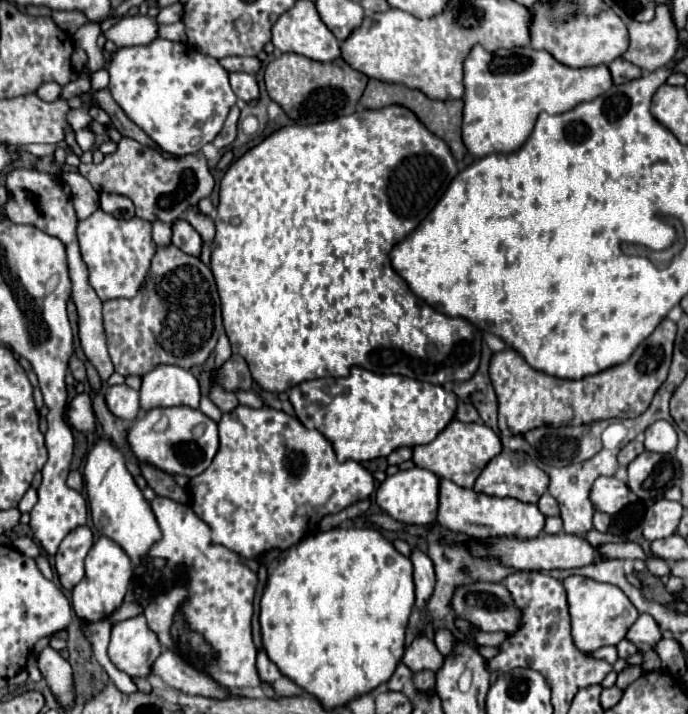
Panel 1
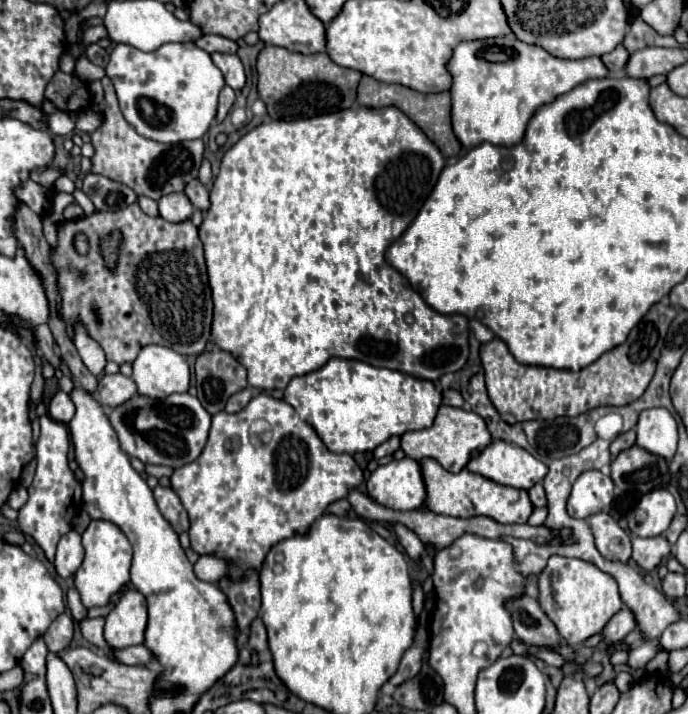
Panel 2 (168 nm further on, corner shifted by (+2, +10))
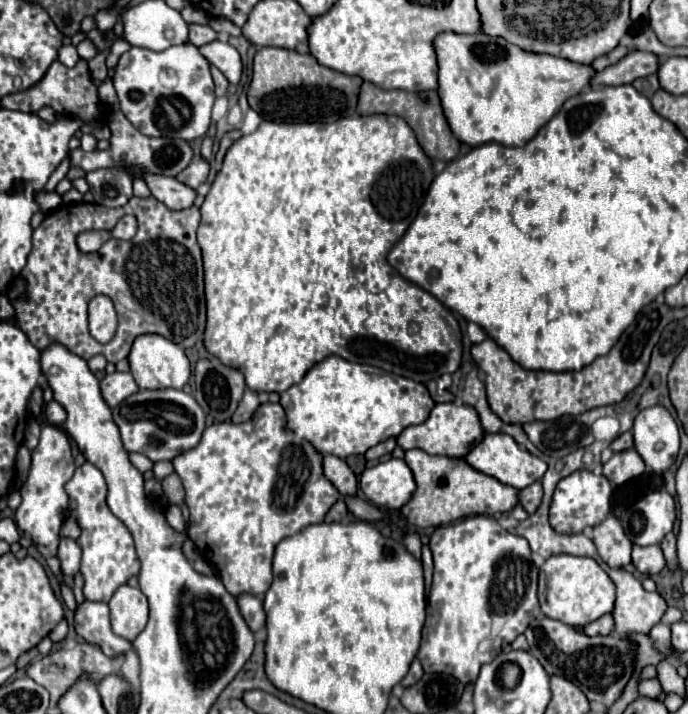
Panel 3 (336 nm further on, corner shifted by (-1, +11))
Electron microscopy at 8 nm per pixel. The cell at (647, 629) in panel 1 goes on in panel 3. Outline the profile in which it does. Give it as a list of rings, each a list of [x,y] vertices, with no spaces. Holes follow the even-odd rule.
[[[604,614],[602,618],[594,620],[592,624],[586,624],[584,626],[584,632],[588,636],[610,636],[614,632],[614,616]]]

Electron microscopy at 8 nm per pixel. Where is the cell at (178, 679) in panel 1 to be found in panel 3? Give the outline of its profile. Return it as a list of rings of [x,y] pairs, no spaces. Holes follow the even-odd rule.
[[[84,602],[74,614],[76,632],[90,644],[96,644],[106,656],[116,658],[132,650],[132,642],[120,638],[110,628],[110,610],[104,602]]]

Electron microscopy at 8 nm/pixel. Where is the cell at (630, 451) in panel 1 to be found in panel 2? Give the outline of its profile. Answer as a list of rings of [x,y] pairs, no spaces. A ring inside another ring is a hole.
[[[635,429],[621,433],[621,435],[611,443],[611,457],[617,457],[619,451],[629,449],[629,447],[633,447],[633,445],[635,445]]]

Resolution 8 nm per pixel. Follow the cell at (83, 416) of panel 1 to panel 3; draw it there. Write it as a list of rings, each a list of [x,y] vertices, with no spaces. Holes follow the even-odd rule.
[[[52,400],[52,402],[46,404],[46,418],[48,418],[50,424],[62,426],[66,422],[66,408],[62,408],[62,404]]]

